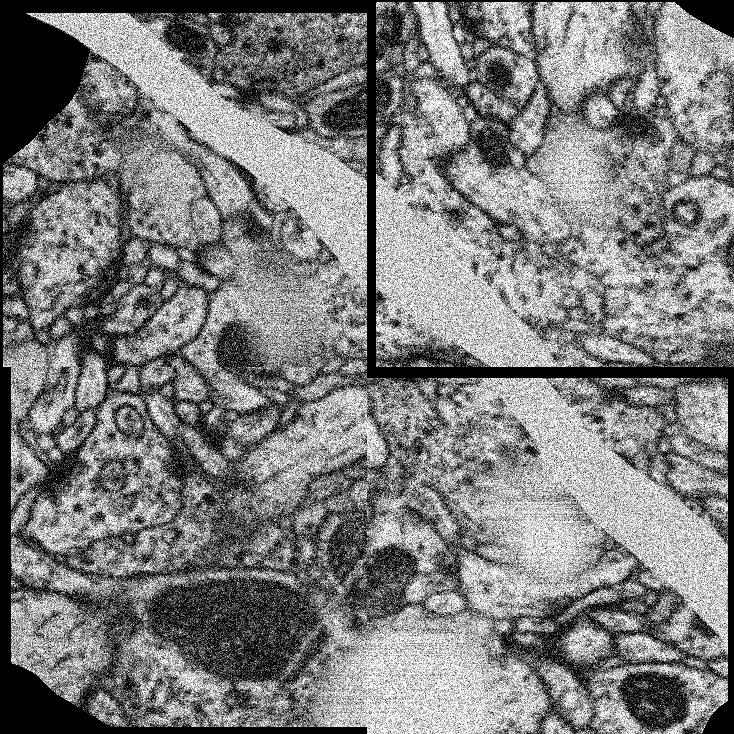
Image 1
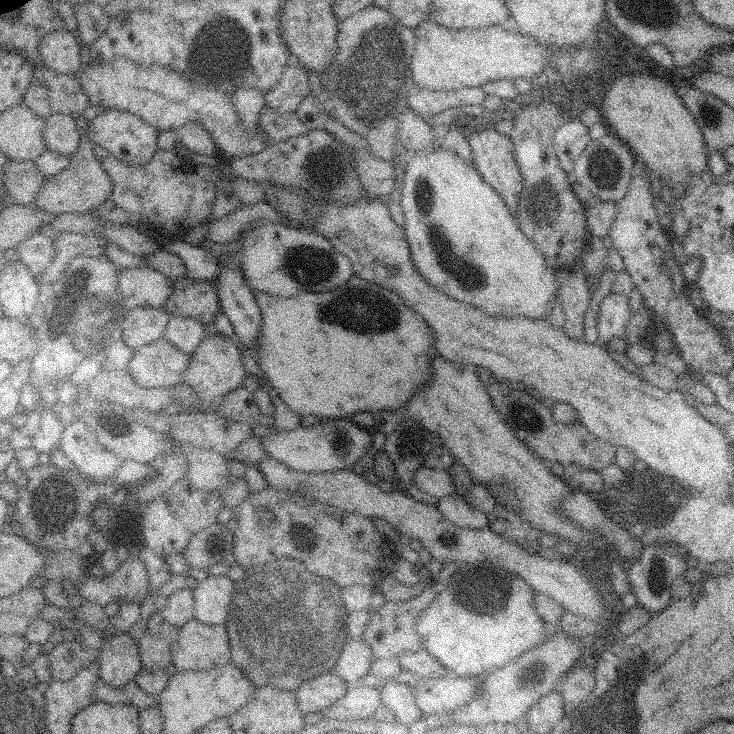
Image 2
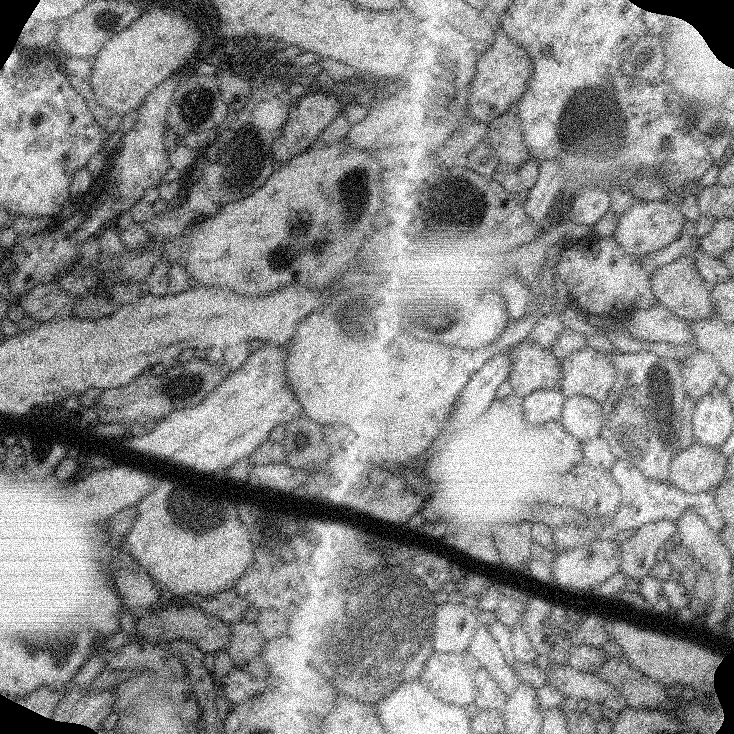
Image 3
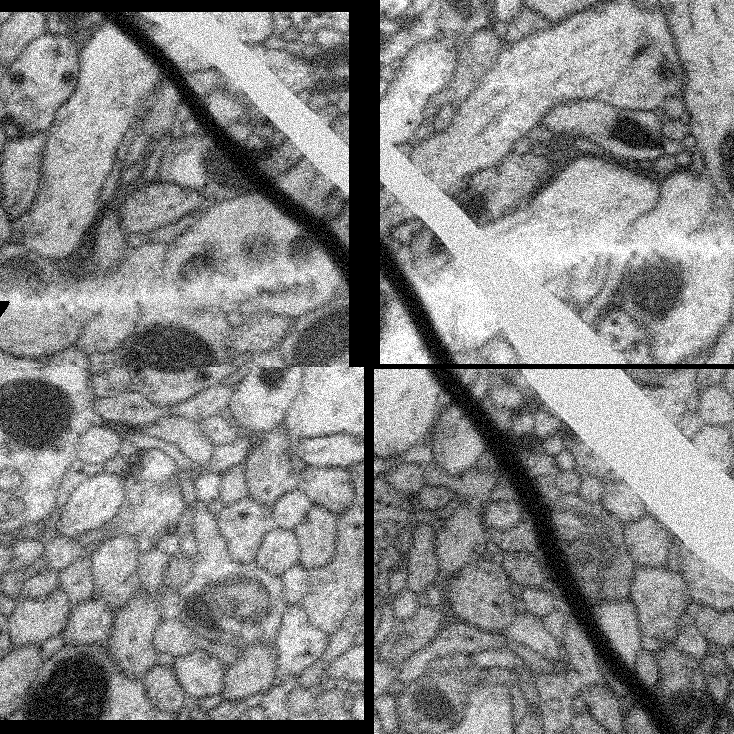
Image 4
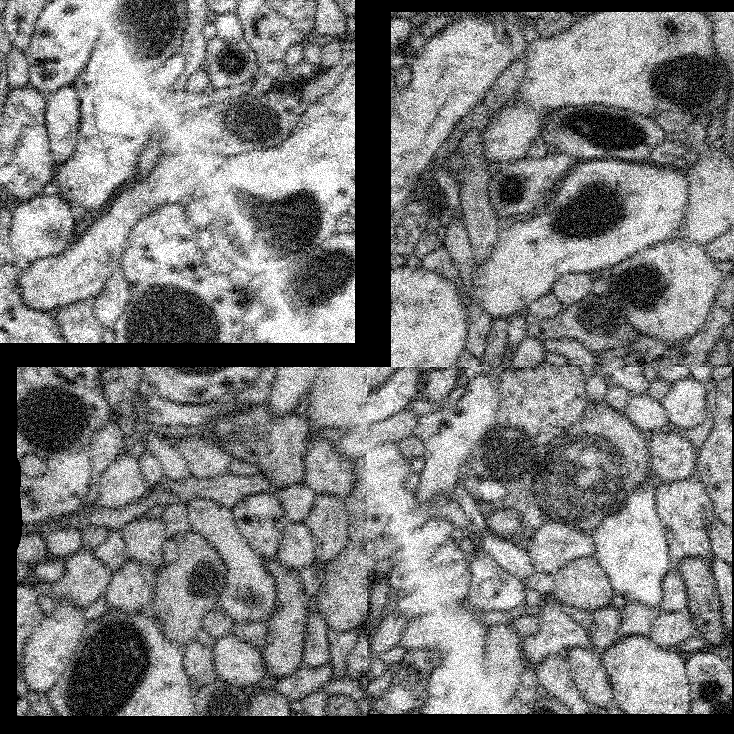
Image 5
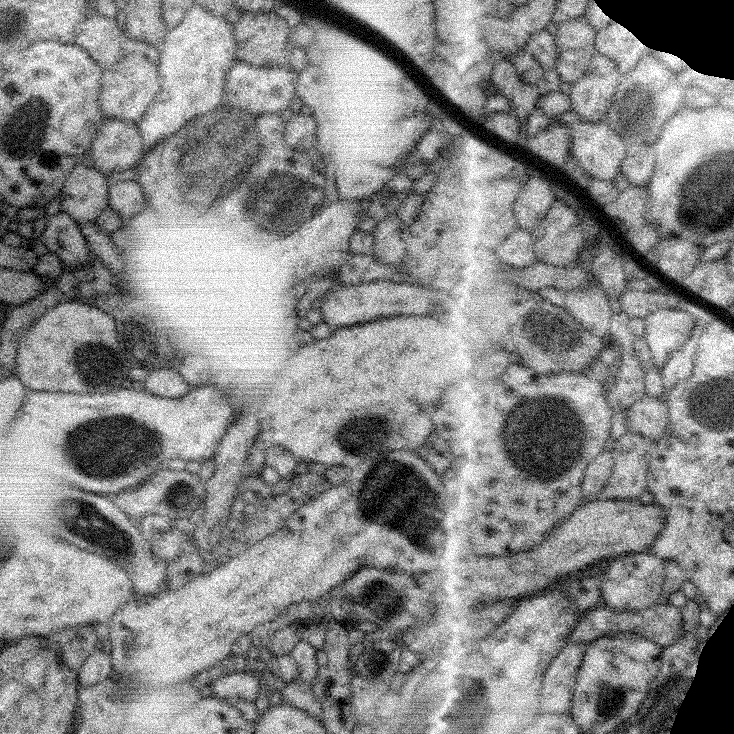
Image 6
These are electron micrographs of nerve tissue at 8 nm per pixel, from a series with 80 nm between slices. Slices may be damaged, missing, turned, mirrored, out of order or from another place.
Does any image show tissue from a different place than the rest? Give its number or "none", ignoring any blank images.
1

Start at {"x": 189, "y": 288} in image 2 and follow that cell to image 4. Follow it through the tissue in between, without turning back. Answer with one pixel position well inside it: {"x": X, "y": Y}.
{"x": 270, "y": 472}

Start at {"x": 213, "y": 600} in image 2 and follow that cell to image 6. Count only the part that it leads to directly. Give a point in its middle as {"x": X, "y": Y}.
{"x": 256, "y": 90}

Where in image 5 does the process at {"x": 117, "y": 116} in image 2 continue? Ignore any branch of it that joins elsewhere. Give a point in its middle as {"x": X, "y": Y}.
{"x": 124, "y": 483}

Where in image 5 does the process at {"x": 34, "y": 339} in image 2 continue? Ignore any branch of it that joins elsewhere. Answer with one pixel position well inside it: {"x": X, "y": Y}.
{"x": 283, "y": 653}

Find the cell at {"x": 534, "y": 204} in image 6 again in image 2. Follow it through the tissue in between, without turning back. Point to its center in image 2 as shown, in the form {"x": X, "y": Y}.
{"x": 143, "y": 326}

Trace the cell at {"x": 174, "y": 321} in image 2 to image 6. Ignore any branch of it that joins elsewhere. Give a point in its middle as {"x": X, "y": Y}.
{"x": 516, "y": 251}

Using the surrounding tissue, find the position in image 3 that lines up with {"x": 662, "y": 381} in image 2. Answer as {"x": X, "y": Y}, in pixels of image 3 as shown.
{"x": 74, "y": 311}

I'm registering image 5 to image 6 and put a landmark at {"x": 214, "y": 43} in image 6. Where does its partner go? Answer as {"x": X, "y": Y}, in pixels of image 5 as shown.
{"x": 629, "y": 568}

